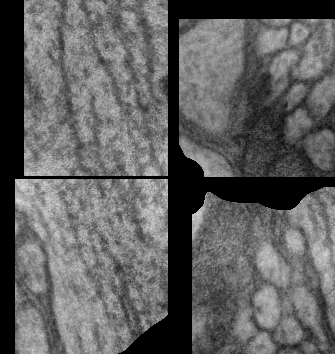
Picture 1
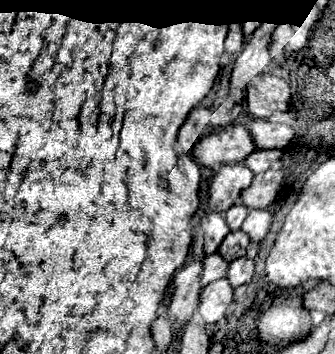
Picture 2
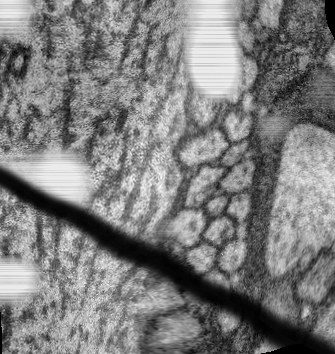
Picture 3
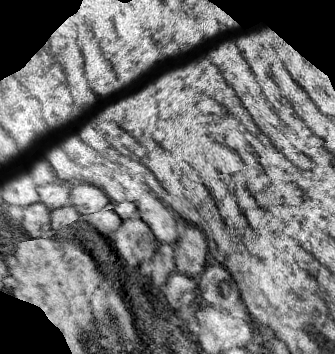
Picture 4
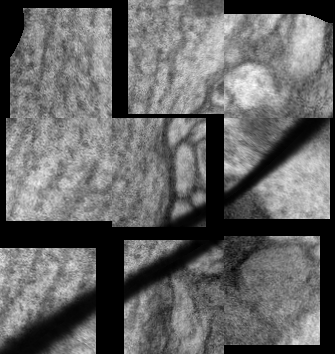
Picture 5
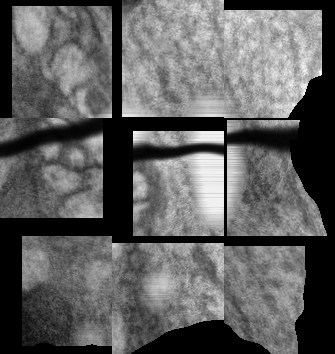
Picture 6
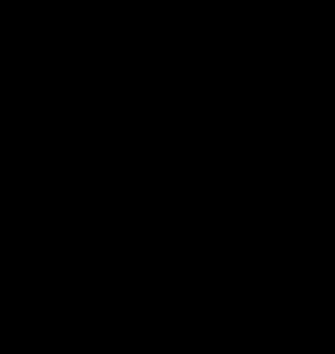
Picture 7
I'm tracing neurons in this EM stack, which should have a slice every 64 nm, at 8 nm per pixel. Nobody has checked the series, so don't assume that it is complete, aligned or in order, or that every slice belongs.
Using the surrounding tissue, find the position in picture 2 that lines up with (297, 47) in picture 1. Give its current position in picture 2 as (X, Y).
(243, 204)

